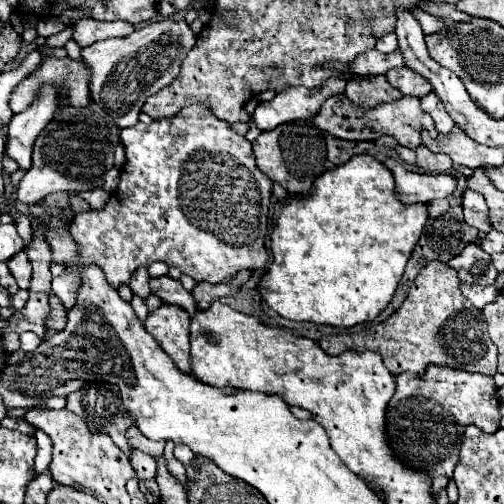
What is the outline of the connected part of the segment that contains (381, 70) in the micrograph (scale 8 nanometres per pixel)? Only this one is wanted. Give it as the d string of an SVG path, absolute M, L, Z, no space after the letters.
M399 48L390 54L370 50L370 52L366 52L366 54L362 54L360 58L354 60L352 70L354 70L354 74L370 76L370 74L386 74L392 68L403 66L405 66L405 63Z

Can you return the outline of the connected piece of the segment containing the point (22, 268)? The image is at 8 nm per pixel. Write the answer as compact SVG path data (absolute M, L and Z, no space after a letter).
M18 252L18 254L12 256L6 264L8 264L12 276L16 278L18 286L20 286L20 288L28 288L28 286L30 286L30 274L32 274L32 268L30 268L30 262L28 262L26 252Z

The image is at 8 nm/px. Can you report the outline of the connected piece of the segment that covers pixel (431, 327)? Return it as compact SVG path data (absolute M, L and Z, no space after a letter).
M430 262L412 282L402 306L384 322L352 334L330 334L318 340L320 348L332 356L346 350L374 350L382 356L384 366L394 374L412 372L424 376L430 364L456 370L496 374L496 348L488 336L482 310L474 308L460 292L460 280L454 268L444 262Z

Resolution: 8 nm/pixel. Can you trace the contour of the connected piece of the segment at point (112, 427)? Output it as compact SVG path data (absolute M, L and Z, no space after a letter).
M90 382L84 384L80 390L72 392L66 400L66 410L82 416L92 432L106 432L116 446L120 446L128 456L132 454L124 434L134 422L132 418L128 418L122 406L120 388L116 384Z

